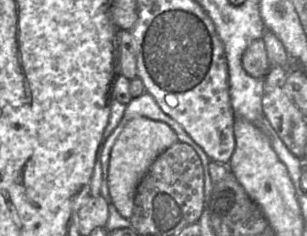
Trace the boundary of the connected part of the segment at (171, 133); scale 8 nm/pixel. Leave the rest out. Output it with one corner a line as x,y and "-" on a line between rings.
146,117
130,120
114,143
109,160
108,190
117,211
128,220
134,208
137,187
156,158
179,141
176,132
166,123

